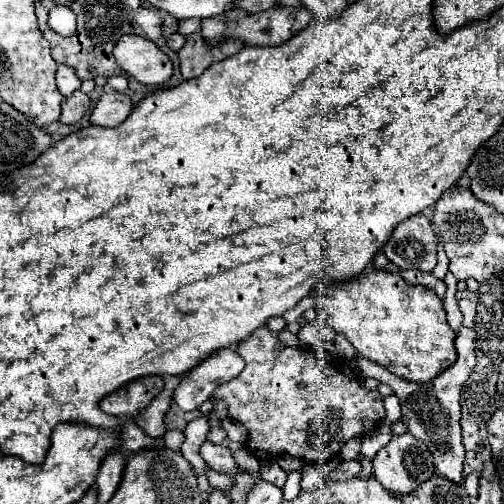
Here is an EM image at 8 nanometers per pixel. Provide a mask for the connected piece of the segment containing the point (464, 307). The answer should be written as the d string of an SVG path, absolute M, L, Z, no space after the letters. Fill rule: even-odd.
M460 299L460 311L464 315L464 325L470 327L470 321L474 321L474 315L476 315L476 301Z

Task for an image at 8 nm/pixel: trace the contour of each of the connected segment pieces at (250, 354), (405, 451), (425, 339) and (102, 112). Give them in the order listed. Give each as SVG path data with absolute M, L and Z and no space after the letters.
M262 327L262 329L256 329L246 341L238 343L236 351L238 351L240 357L246 361L246 367L244 367L244 371L242 371L236 379L228 381L226 385L220 385L220 387L214 391L212 399L224 399L224 401L228 401L228 415L246 427L246 431L248 431L248 449L250 449L250 453L252 453L256 459L274 459L274 457L278 457L278 455L282 455L282 453L288 453L288 455L298 457L298 459L302 459L302 461L306 461L306 463L328 461L328 459L332 459L332 457L336 457L336 455L340 453L342 445L344 445L350 437L360 437L360 435L366 435L366 433L374 431L374 429L380 425L380 421L384 419L382 395L380 395L378 391L366 389L366 387L360 383L360 379L358 379L358 375L354 373L354 369L352 369L346 361L342 361L342 359L336 357L336 355L326 355L326 351L320 349L320 347L284 347L284 345L280 345L278 337L276 337L270 329Z
M410 433L392 437L390 443L386 447L382 447L372 461L374 461L376 481L380 481L380 485L384 485L384 489L392 495L410 495L416 491L416 487L422 481L426 481L426 479L430 479L430 475L434 475L432 457L430 457L426 445L422 441L418 441L416 437L412 437Z
M368 269L366 273L352 277L348 281L318 283L316 289L318 289L318 307L326 311L326 325L330 325L336 333L344 335L362 357L386 367L398 377L416 383L426 383L454 363L456 359L454 333L446 321L442 299L438 299L438 295L432 289L418 285L414 287L406 283L398 273L386 269Z
M104 91L98 105L92 111L90 123L100 127L116 127L122 121L126 121L132 109L134 109L134 103L126 93Z

